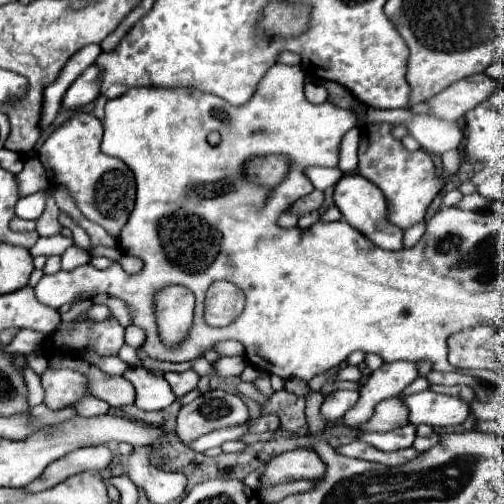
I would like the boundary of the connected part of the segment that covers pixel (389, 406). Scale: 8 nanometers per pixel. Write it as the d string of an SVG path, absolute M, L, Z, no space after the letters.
M401 397L385 399L375 407L375 413L369 421L359 425L359 431L391 431L407 425L407 407L403 405Z

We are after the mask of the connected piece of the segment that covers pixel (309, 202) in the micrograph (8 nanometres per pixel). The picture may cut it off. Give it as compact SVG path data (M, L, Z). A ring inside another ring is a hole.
M315 189L313 193L297 199L297 201L287 209L287 213L293 213L293 215L301 217L301 215L307 215L307 213L311 213L311 211L317 211L317 209L321 207L321 203L323 203L323 191L317 191L317 189Z

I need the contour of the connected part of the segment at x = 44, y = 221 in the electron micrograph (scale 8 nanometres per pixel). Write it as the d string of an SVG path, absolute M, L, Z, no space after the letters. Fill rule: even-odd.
M43 213L37 221L37 231L39 235L59 235L61 233L61 225L57 221L57 217L53 213Z

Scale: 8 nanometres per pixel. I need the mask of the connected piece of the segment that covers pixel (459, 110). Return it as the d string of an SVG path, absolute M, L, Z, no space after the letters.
M479 73L479 75L471 75L455 81L455 85L449 85L447 89L431 97L431 101L427 99L425 103L427 107L431 107L433 117L455 123L469 109L473 109L475 105L491 97L497 89L499 89L499 83L495 79L491 79L485 73Z

